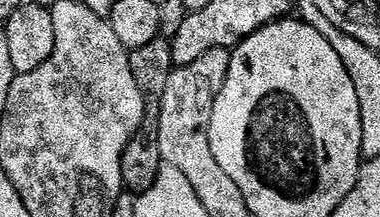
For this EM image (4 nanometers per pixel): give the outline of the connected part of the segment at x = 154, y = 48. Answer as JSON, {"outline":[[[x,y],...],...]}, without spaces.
{"outline":[[[166,36],[153,39],[153,43],[145,43],[145,47],[130,50],[133,79],[137,79],[137,87],[141,87],[143,100],[147,102],[147,110],[143,122],[135,137],[125,147],[125,155],[121,155],[121,179],[124,190],[136,195],[145,192],[157,179],[162,167],[163,156],[159,146],[159,120],[161,119],[161,99],[165,95],[165,83],[169,83],[169,75],[173,68],[171,64],[171,43]]]}

